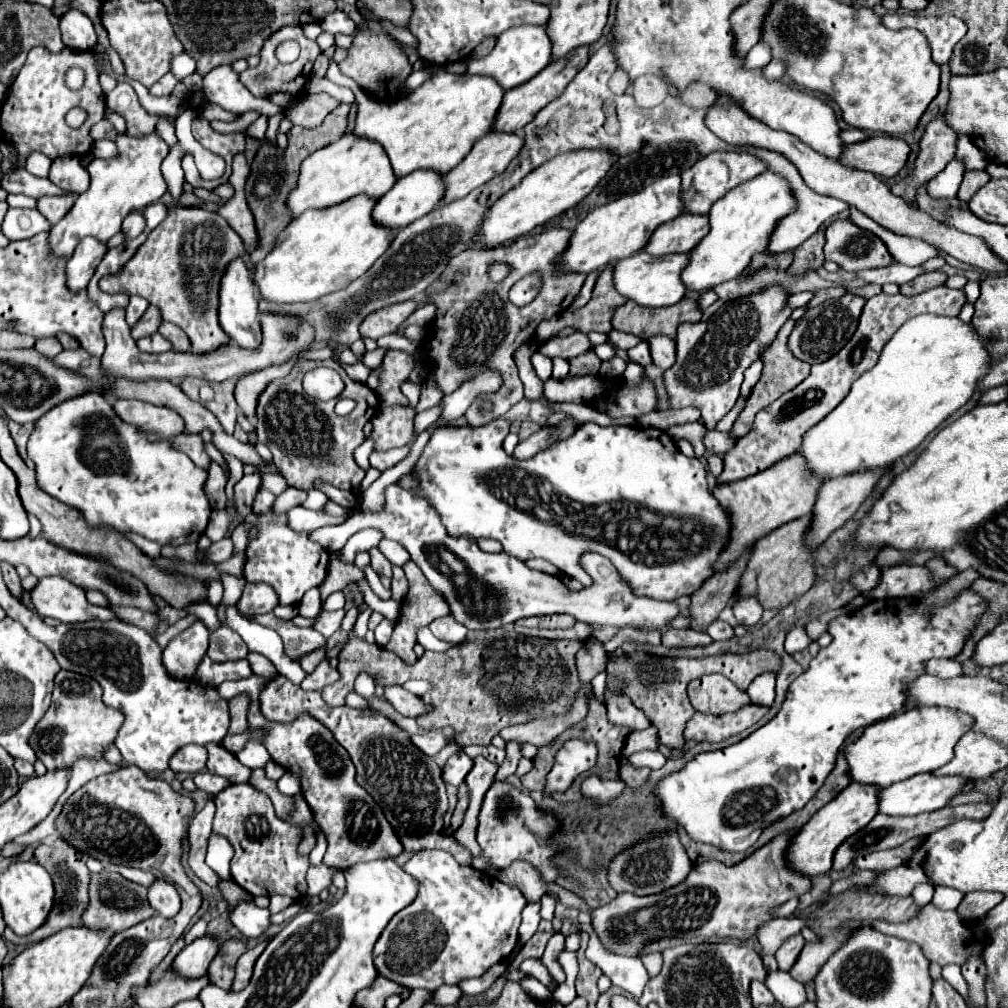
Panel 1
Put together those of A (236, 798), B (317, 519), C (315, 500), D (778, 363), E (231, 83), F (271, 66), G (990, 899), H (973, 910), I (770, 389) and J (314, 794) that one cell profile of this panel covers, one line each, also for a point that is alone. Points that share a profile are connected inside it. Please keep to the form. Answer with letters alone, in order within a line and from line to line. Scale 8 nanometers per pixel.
A
B
C
D I
E
F
G H
J

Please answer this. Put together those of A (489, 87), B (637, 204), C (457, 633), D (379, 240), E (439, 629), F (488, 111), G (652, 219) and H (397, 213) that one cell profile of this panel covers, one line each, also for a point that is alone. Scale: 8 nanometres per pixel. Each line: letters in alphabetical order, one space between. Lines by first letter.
A F
B G
C E
D
H

